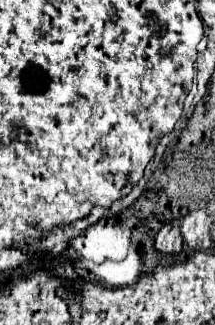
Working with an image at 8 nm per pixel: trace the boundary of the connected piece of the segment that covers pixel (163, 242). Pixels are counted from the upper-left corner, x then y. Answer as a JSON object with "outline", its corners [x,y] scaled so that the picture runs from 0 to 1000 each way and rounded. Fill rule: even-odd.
{"outline":[[[800,680],[763,692],[726,723],[726,766],[763,785],[819,785],[847,772],[847,729],[837,729],[837,680]]]}

